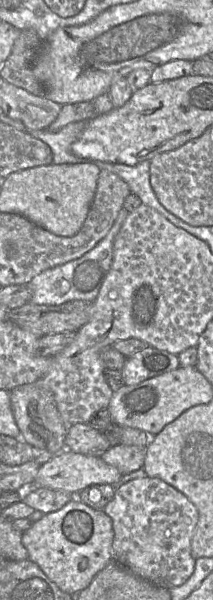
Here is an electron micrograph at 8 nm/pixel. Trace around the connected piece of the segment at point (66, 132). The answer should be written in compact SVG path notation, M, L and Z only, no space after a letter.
M81 120L66 125L58 132L52 133L44 130L29 130L25 132L45 142L52 150L53 164L74 164L91 162L76 156L72 152L72 145L81 137L87 120Z

